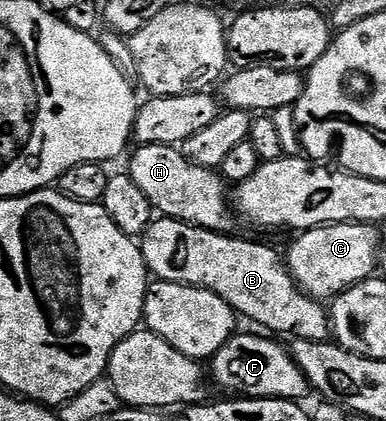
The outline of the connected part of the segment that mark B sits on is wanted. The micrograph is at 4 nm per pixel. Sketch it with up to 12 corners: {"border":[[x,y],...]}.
{"border":[[157,218],[143,261],[291,340],[327,340],[328,309],[284,257]]}

